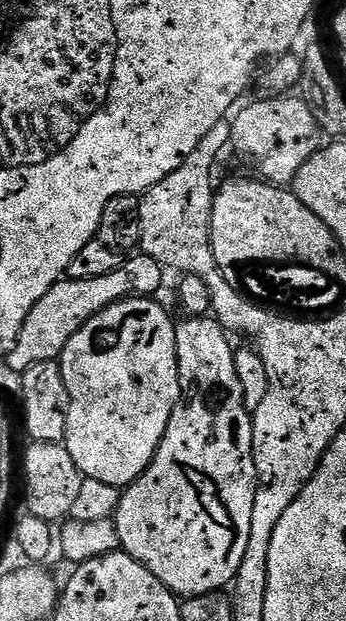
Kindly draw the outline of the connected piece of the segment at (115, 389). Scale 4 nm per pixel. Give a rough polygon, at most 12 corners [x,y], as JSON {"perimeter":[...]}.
{"perimeter":[[153,297],[67,341],[64,446],[124,489],[181,399],[175,319]]}

